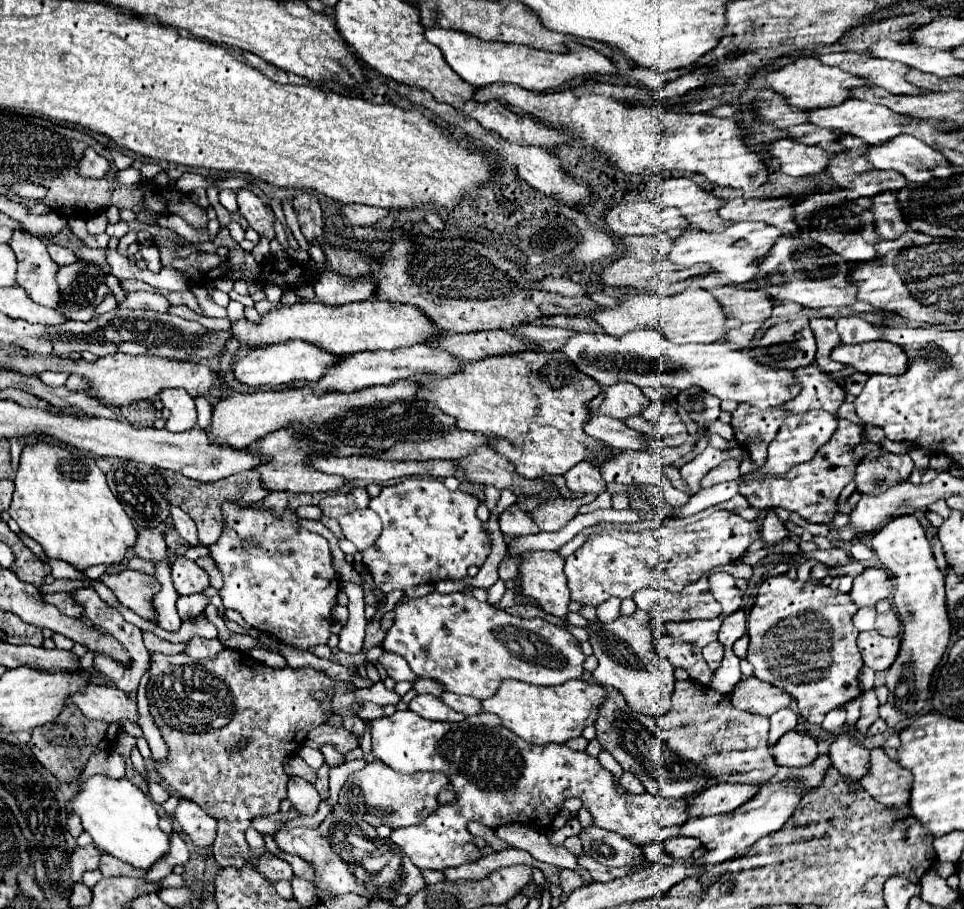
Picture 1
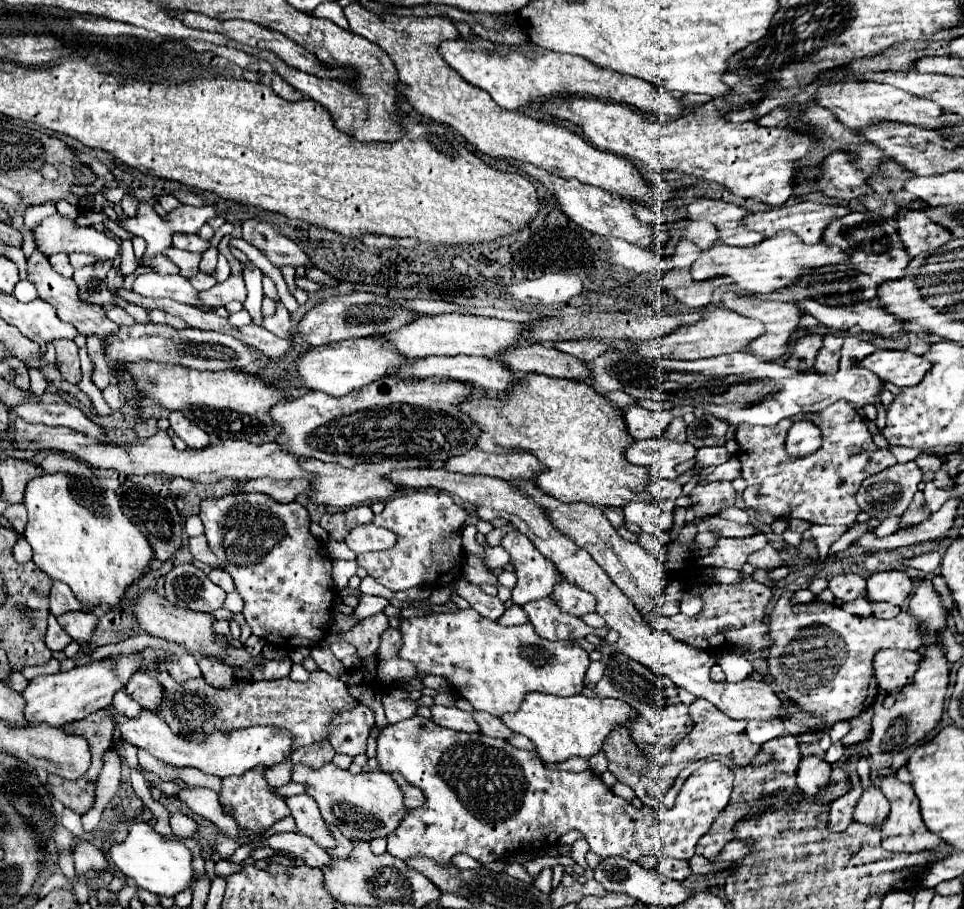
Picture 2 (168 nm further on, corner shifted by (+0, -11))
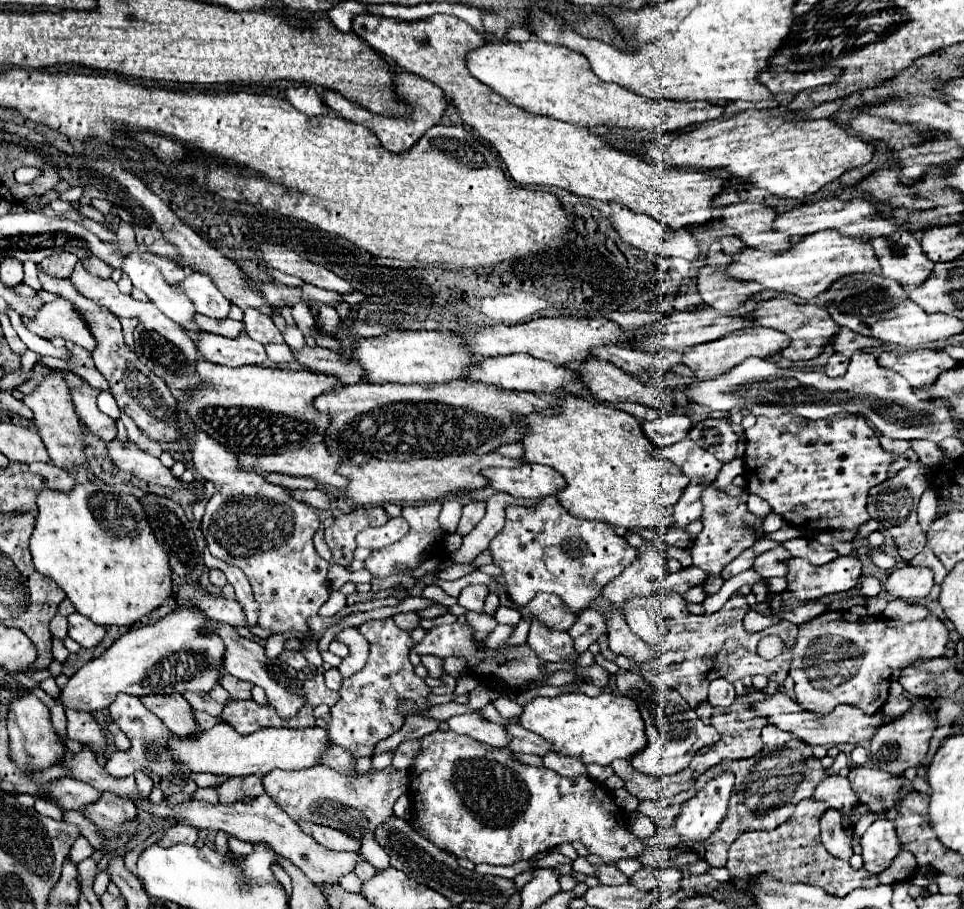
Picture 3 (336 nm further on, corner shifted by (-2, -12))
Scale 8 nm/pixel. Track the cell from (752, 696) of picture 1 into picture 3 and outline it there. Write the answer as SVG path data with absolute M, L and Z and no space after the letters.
M765 725L761 731L761 739L767 747L781 747L791 741L791 733L777 729L775 725Z

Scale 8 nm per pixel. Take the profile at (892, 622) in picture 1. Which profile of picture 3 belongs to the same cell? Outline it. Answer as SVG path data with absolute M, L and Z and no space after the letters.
M827 611L807 623L797 625L799 635L793 647L789 647L789 653L793 655L791 659L791 669L789 675L795 681L795 699L797 703L813 713L829 713L833 707L845 703L845 705L855 705L863 713L875 713L879 711L889 693L889 683L891 683L891 673L895 669L901 669L915 659L931 659L931 657L947 657L947 627L943 621L935 615L929 615L921 621L913 623L891 623L885 621L883 617L853 617L847 611Z

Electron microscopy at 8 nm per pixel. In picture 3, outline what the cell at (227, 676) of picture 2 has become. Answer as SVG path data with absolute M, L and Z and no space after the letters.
M221 673L221 687L223 689L227 689L229 691L229 695L233 697L233 699L249 699L251 697L251 683L247 683L247 681L241 681L241 679L237 679L237 677L233 677L233 675L229 675L229 673Z

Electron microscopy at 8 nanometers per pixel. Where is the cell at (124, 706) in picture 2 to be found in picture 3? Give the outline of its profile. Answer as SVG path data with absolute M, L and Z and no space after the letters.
M119 693L117 699L109 705L109 715L117 723L117 727L127 735L127 739L131 741L131 749L129 751L115 751L115 753L107 755L105 771L109 775L127 777L127 775L133 775L139 769L151 769L155 775L161 775L161 777L175 773L175 761L167 753L167 739L171 735L165 729L165 725L159 721L159 717L155 717L149 709L143 707L139 697Z

